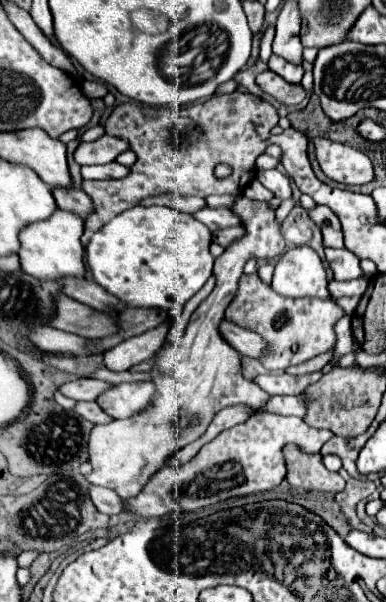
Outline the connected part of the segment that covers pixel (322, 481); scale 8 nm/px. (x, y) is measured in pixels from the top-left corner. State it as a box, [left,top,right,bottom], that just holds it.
[285,446,345,494]

